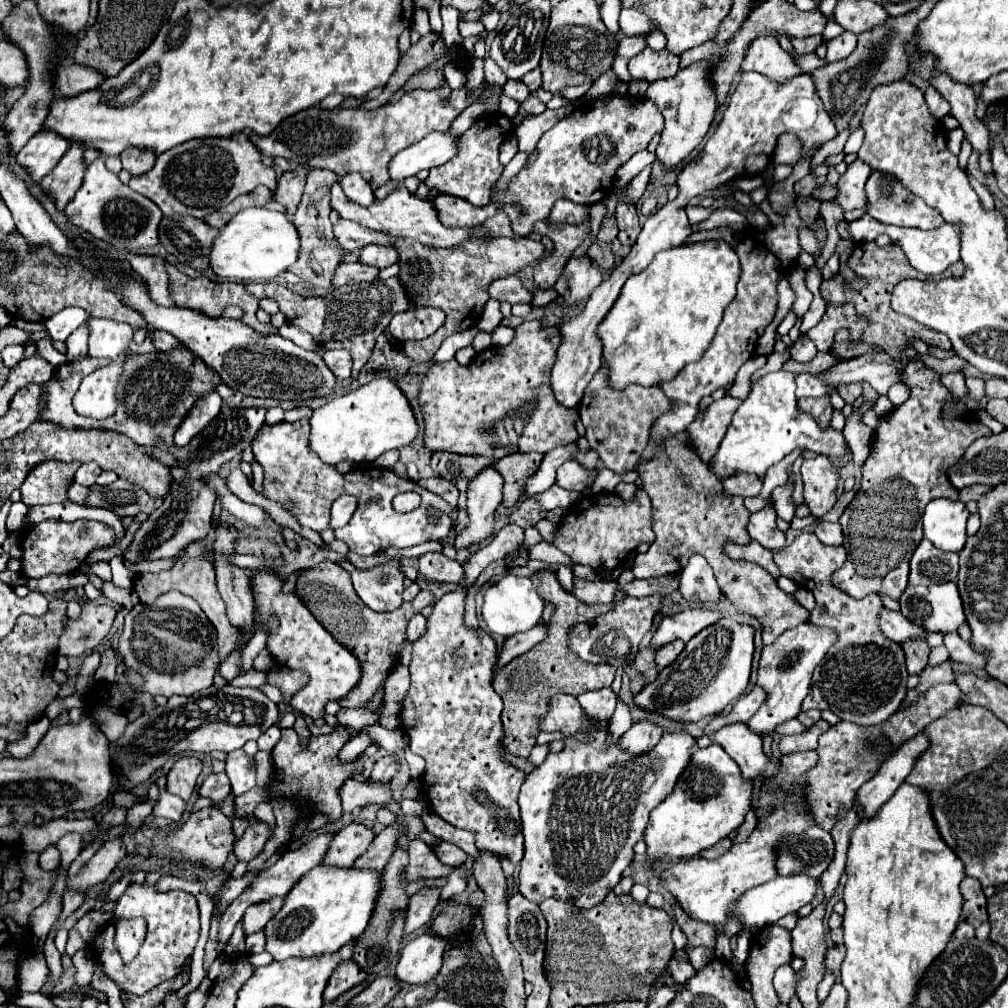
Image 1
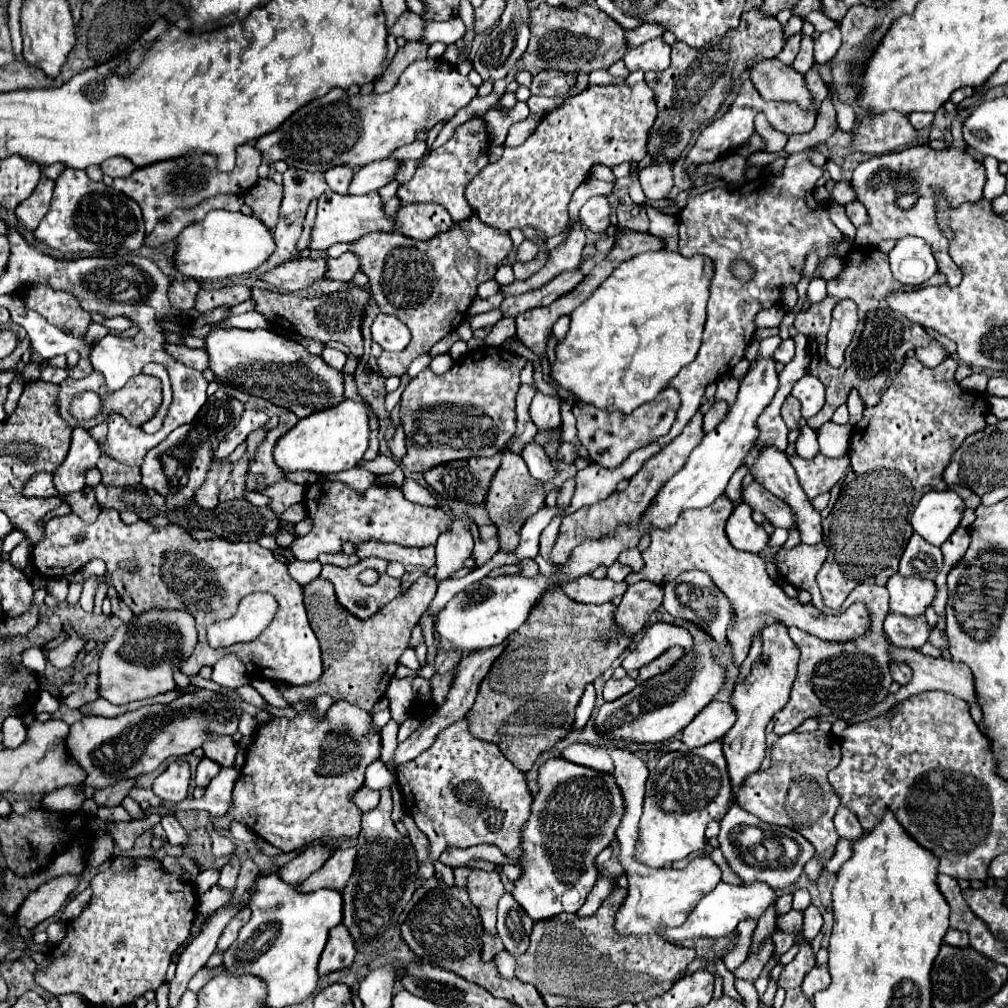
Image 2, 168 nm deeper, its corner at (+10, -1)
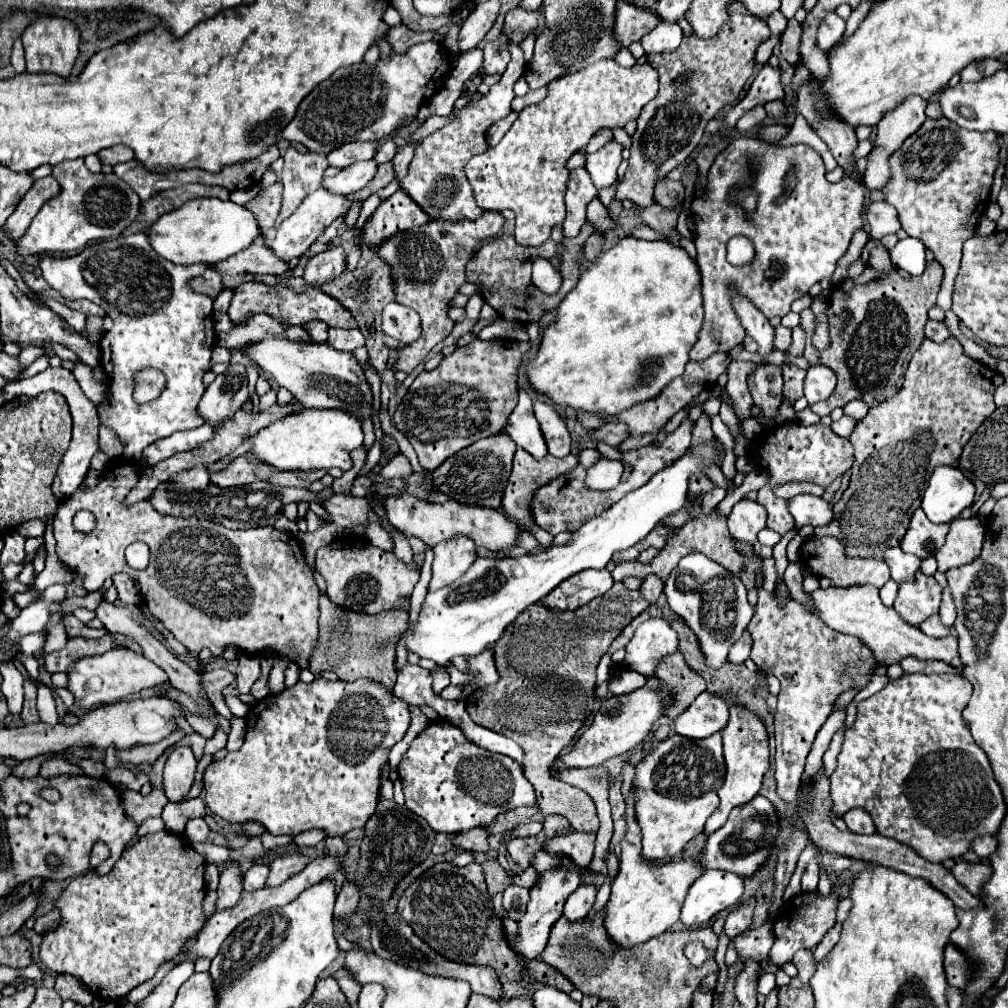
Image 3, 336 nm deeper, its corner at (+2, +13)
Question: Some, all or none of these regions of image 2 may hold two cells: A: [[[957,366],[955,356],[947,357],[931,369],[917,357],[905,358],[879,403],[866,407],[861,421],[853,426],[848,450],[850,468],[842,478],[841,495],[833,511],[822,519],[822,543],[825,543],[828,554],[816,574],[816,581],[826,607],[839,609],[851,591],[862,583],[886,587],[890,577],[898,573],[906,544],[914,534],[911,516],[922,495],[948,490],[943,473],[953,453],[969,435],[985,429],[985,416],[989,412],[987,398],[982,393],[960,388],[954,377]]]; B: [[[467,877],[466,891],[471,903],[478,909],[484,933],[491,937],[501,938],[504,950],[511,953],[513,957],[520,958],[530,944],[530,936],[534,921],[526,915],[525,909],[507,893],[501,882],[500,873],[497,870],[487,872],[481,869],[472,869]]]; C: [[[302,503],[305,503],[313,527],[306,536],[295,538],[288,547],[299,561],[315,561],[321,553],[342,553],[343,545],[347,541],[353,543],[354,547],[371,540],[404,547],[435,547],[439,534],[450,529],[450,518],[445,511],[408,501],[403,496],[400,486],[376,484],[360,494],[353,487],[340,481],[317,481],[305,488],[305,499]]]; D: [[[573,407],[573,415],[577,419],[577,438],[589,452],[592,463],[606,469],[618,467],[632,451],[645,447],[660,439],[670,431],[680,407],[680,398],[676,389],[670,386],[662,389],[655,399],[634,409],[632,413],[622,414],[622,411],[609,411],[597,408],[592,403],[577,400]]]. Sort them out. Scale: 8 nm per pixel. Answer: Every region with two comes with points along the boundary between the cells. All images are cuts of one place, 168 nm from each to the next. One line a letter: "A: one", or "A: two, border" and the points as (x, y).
A: one
B: two, border (505, 891), (497, 901), (495, 922), (497, 933)
C: one
D: one

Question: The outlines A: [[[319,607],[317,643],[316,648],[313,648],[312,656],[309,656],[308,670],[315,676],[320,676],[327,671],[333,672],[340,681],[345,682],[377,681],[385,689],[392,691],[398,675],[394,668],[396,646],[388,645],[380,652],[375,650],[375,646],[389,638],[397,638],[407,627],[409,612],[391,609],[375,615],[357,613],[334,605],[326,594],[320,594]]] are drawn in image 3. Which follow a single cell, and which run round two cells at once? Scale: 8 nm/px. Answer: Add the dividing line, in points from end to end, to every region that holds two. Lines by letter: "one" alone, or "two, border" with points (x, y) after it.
A: one

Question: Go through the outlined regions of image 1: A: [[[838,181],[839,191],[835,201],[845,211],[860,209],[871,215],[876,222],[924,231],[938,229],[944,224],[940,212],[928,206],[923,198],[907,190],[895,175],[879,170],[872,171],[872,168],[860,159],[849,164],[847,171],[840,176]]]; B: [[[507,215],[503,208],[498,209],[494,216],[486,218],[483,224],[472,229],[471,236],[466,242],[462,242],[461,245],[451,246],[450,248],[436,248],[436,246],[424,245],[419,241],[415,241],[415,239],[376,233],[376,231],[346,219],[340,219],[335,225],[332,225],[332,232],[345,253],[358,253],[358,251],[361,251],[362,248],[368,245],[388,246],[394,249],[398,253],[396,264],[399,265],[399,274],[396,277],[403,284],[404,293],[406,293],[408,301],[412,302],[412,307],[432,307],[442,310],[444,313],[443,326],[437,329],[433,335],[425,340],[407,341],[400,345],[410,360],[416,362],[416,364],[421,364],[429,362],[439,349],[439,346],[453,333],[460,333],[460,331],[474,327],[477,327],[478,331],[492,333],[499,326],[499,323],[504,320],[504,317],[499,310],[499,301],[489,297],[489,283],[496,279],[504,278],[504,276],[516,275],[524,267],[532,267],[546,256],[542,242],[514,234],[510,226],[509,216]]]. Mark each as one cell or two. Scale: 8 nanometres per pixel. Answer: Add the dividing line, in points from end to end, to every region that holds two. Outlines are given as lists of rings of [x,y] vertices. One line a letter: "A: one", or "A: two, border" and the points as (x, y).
A: two, border (872, 171), (868, 175), (864, 186), (867, 196), (866, 211)
B: two, border (490, 298), (484, 304), (475, 324), (476, 326)

